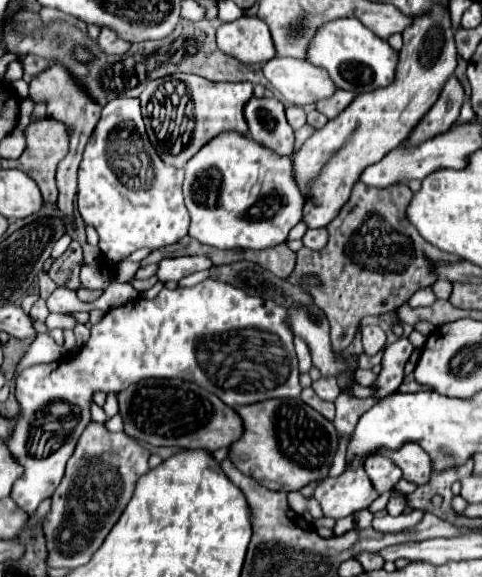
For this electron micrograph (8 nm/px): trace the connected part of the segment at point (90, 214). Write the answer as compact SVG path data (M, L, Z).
M116 98L102 108L102 118L88 140L78 176L78 212L82 220L92 224L98 232L102 266L112 270L120 260L128 258L138 248L156 250L174 244L188 234L190 216L182 198L182 180L184 170L164 164L150 144L138 98Z

